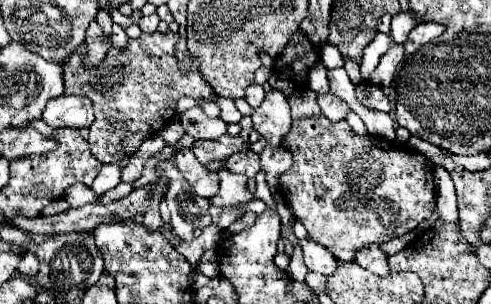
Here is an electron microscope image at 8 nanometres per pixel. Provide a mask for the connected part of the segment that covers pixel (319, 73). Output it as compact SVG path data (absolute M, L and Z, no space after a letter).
M316 62L310 72L308 72L308 86L318 92L318 94L324 94L328 92L328 70L322 62Z

